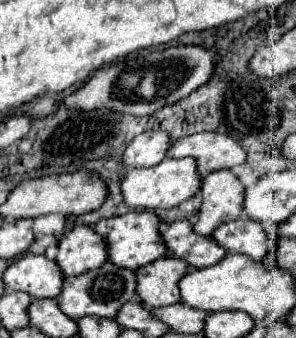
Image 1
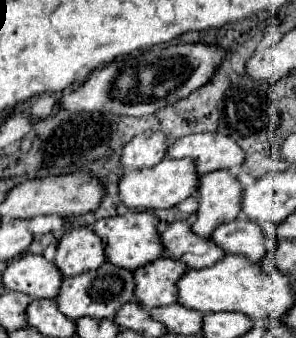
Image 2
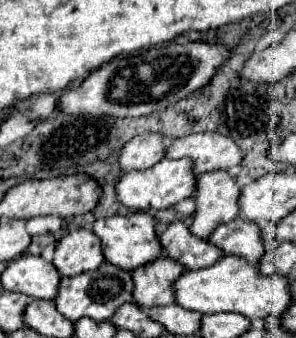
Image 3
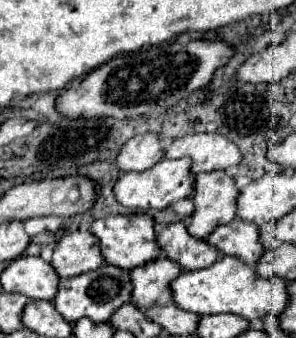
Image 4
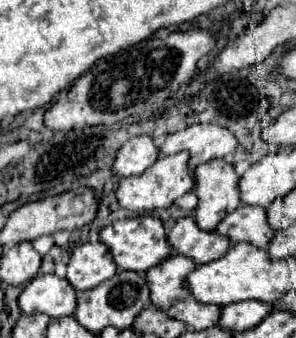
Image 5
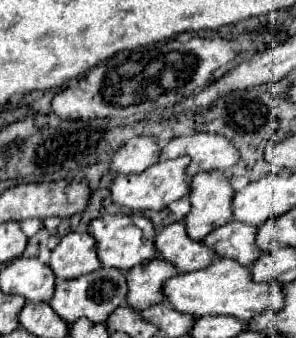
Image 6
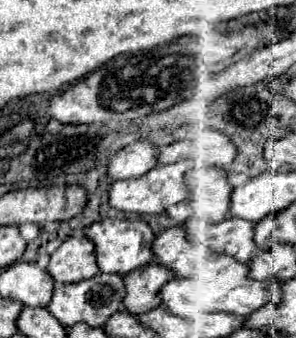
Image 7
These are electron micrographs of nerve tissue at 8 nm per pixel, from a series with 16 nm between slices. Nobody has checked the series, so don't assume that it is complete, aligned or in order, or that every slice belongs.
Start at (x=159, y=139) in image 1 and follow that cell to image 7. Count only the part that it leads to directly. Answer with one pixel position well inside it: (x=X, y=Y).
(x=131, y=163)

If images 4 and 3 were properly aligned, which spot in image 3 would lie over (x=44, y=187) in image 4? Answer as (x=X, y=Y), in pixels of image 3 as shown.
(x=44, y=187)

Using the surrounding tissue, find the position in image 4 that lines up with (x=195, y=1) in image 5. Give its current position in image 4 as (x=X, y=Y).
(x=221, y=11)

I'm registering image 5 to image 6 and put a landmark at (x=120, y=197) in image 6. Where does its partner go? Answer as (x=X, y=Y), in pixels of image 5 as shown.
(x=125, y=201)

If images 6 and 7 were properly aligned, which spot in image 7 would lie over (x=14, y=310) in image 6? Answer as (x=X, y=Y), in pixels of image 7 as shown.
(x=14, y=314)

